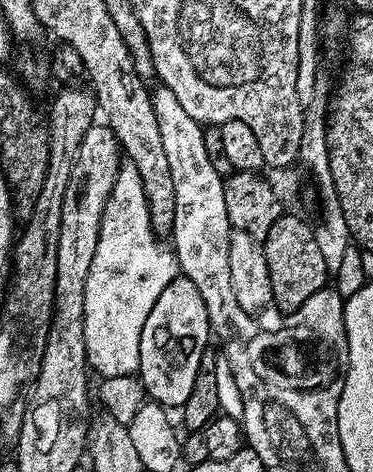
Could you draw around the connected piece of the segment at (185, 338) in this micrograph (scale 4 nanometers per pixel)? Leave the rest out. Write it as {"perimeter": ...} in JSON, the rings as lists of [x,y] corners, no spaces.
{"perimeter":[[[183,278],[172,280],[158,296],[158,302],[154,302],[154,310],[150,310],[150,318],[146,318],[146,326],[142,326],[138,379],[155,403],[175,410],[190,398],[194,378],[206,354],[207,348],[204,347],[208,344],[208,332],[208,311],[206,302],[202,302],[202,294],[198,294],[198,286]]]}

